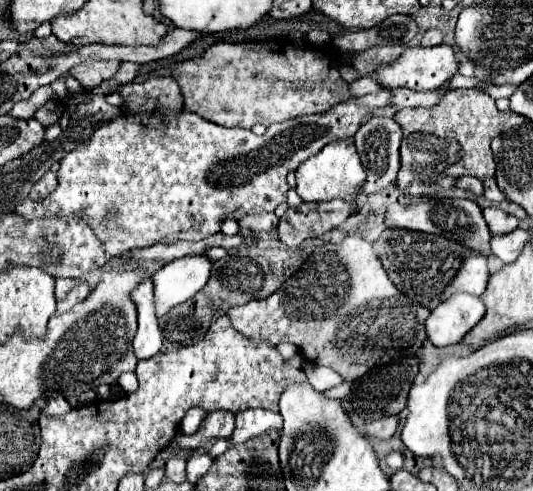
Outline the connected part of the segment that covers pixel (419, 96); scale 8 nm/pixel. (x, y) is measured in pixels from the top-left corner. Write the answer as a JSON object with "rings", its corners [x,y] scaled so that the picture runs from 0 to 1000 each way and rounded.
{"rings":[[[749,181],[734,185],[734,218],[756,222],[756,218],[809,218],[816,214],[835,189],[831,185],[797,185],[797,189],[779,189],[771,181]]]}

